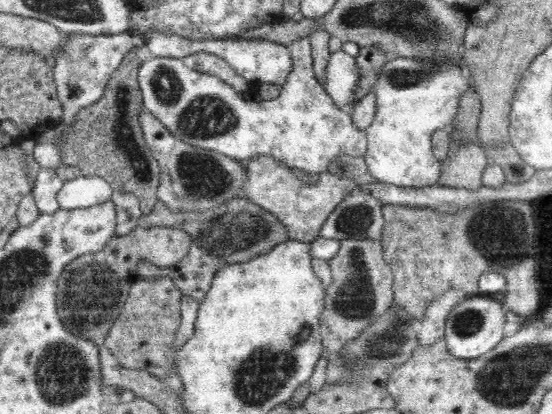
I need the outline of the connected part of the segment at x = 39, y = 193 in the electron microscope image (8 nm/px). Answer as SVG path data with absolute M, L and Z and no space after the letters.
M40 169L36 176L33 199L42 214L54 214L60 210L56 196L63 186L64 180L56 175L54 169Z

